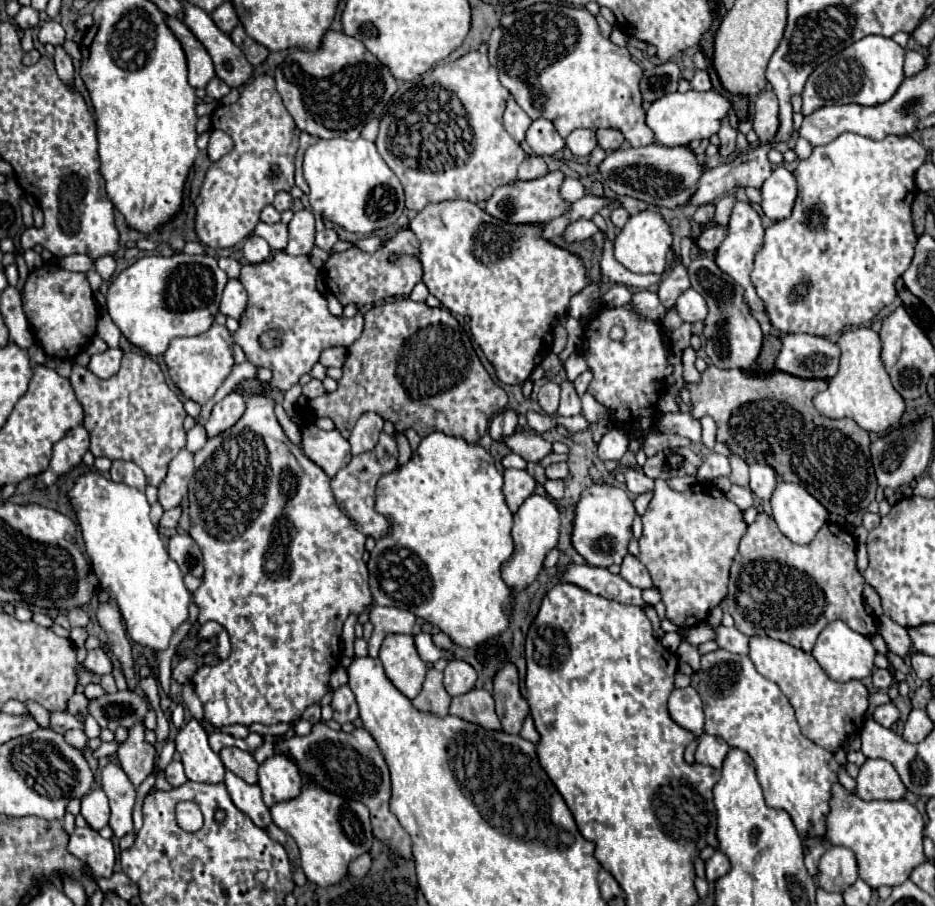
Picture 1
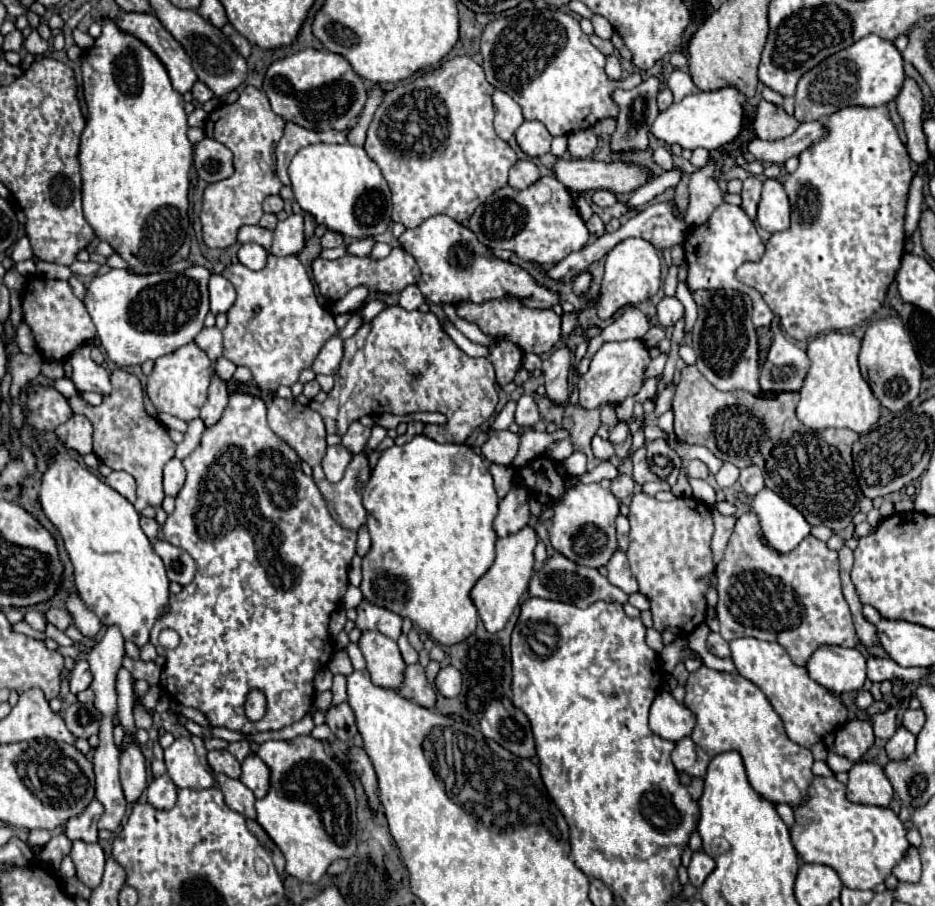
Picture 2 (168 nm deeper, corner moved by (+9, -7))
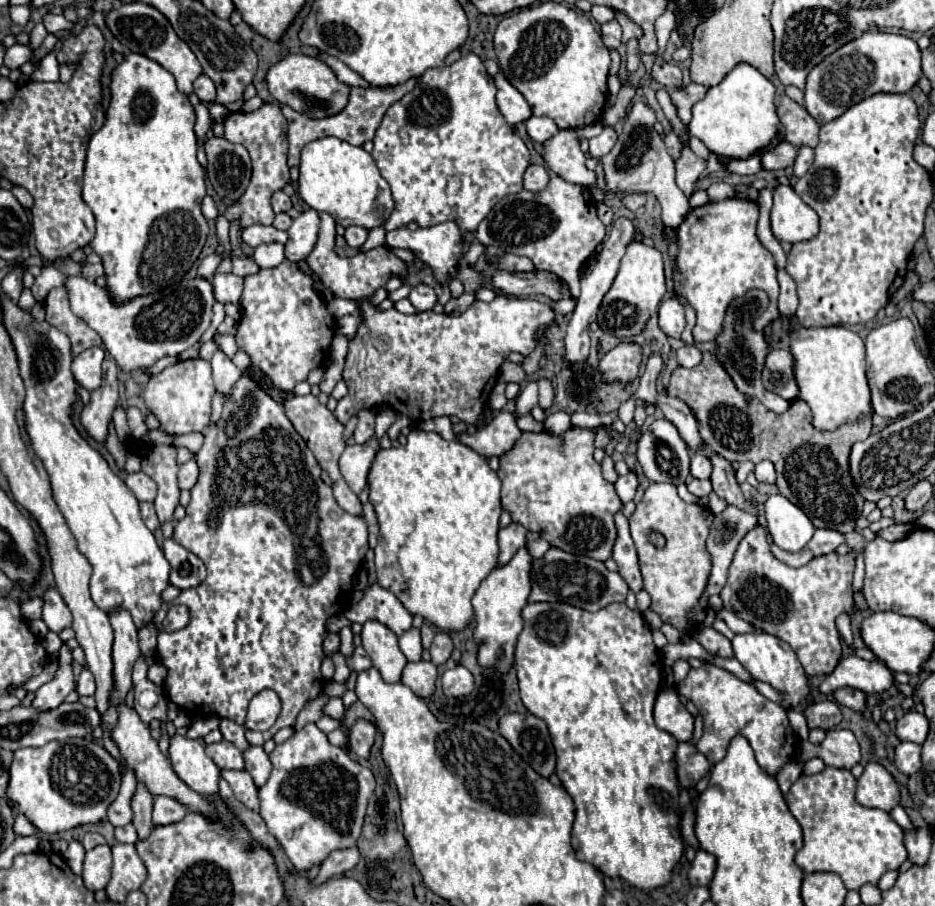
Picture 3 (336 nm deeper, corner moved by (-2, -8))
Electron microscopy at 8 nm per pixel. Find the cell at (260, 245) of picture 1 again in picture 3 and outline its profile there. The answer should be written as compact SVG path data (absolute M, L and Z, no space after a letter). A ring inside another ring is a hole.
M261 244L255 248L253 252L253 260L259 268L275 268L279 266L283 260L285 260L285 254L283 254L283 244Z

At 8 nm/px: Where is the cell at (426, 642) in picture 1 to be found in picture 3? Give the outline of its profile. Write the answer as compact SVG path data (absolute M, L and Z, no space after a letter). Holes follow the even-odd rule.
M409 628L403 636L399 636L399 648L405 654L409 662L419 662L423 648L421 648L421 636L417 628Z

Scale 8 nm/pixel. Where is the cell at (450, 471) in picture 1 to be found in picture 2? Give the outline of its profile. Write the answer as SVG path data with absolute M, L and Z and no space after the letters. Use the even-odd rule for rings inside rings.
M414 435L404 445L392 445L388 449L380 451L380 459L378 459L374 471L372 471L372 477L370 477L368 485L364 487L362 503L364 503L364 509L368 513L366 527L368 527L370 537L372 537L372 547L362 559L362 585L360 585L360 589L364 593L364 599L368 599L374 605L386 607L386 609L398 613L400 617L410 619L416 627L426 631L440 645L454 645L454 643L464 641L468 635L472 635L476 631L476 625L478 625L478 613L476 613L476 609L474 609L474 605L470 601L470 589L490 569L490 565L494 563L494 557L496 557L496 551L494 551L496 533L492 531L492 521L494 521L494 517L498 513L498 497L496 497L496 491L494 491L492 475L488 473L486 461L466 445L436 443L436 441L432 441L432 439L424 437L424 435Z

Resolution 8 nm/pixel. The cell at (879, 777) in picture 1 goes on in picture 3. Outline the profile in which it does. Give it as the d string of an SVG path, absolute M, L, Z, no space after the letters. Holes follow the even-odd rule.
M869 762L857 780L857 802L867 808L891 812L899 804L899 784L879 762Z

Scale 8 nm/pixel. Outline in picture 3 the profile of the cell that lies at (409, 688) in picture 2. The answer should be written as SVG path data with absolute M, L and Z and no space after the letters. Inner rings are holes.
M409 662L405 666L401 682L409 686L419 698L429 698L435 692L435 680L437 680L437 666L433 662Z

